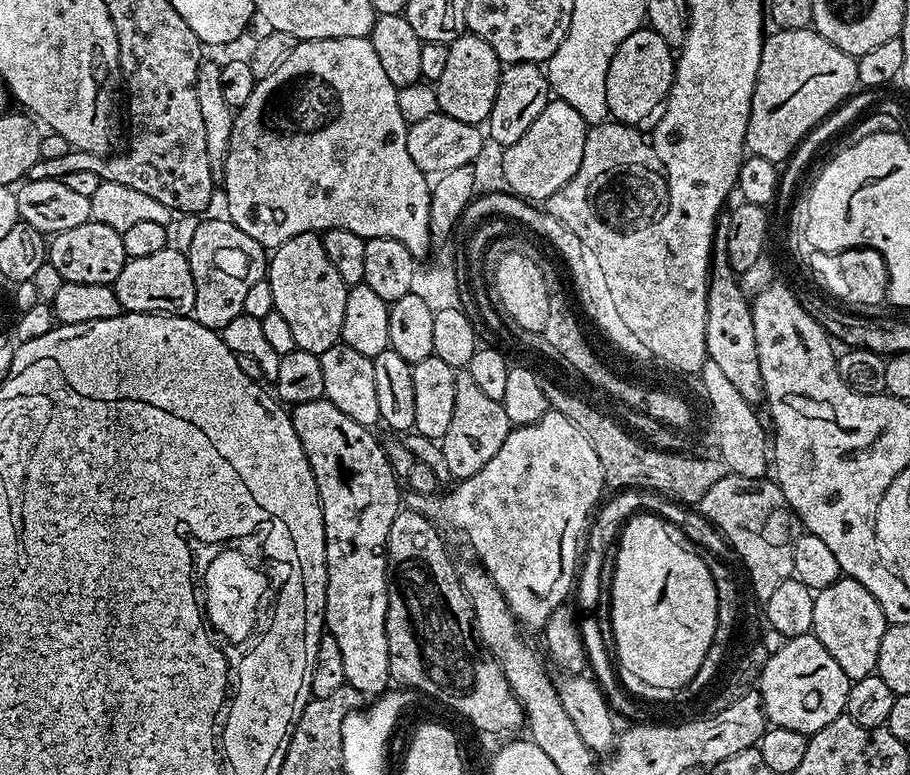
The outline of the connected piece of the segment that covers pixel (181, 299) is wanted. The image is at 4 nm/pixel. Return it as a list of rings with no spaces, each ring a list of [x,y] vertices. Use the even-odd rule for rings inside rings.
[[[175,246],[158,250],[158,254],[146,254],[146,258],[134,258],[125,262],[114,287],[124,312],[158,312],[170,316],[186,316],[191,313],[196,301],[194,274],[190,274],[188,257]]]

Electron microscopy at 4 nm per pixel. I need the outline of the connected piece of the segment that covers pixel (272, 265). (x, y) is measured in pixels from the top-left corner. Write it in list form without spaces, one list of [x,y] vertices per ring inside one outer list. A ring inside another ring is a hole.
[[[317,233],[298,234],[275,249],[268,261],[266,279],[274,294],[274,310],[286,318],[297,348],[320,356],[340,340],[349,285],[338,274],[334,262],[326,258],[324,241]]]

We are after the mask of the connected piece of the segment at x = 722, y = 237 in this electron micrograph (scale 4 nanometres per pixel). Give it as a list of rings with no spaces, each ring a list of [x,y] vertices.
[[[720,218],[716,222],[716,235],[712,237],[712,259],[710,261],[710,275],[708,277],[708,313],[706,314],[706,356],[714,366],[719,366],[726,374],[726,379],[732,383],[753,406],[759,405],[759,400],[765,399],[764,379],[762,378],[762,366],[758,362],[758,346],[754,338],[754,318],[752,317],[752,305],[749,297],[744,297],[740,289],[737,273],[732,271],[728,261],[728,222]]]

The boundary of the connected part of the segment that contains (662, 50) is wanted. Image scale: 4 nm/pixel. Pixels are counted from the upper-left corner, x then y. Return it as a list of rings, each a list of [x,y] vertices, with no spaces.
[[[647,26],[634,30],[634,34],[630,34],[630,38],[626,38],[622,46],[618,46],[614,58],[610,58],[610,70],[606,70],[606,106],[609,117],[621,124],[639,125],[639,120],[646,119],[652,111],[655,113],[667,101],[675,73],[674,49],[668,45],[666,38]]]

